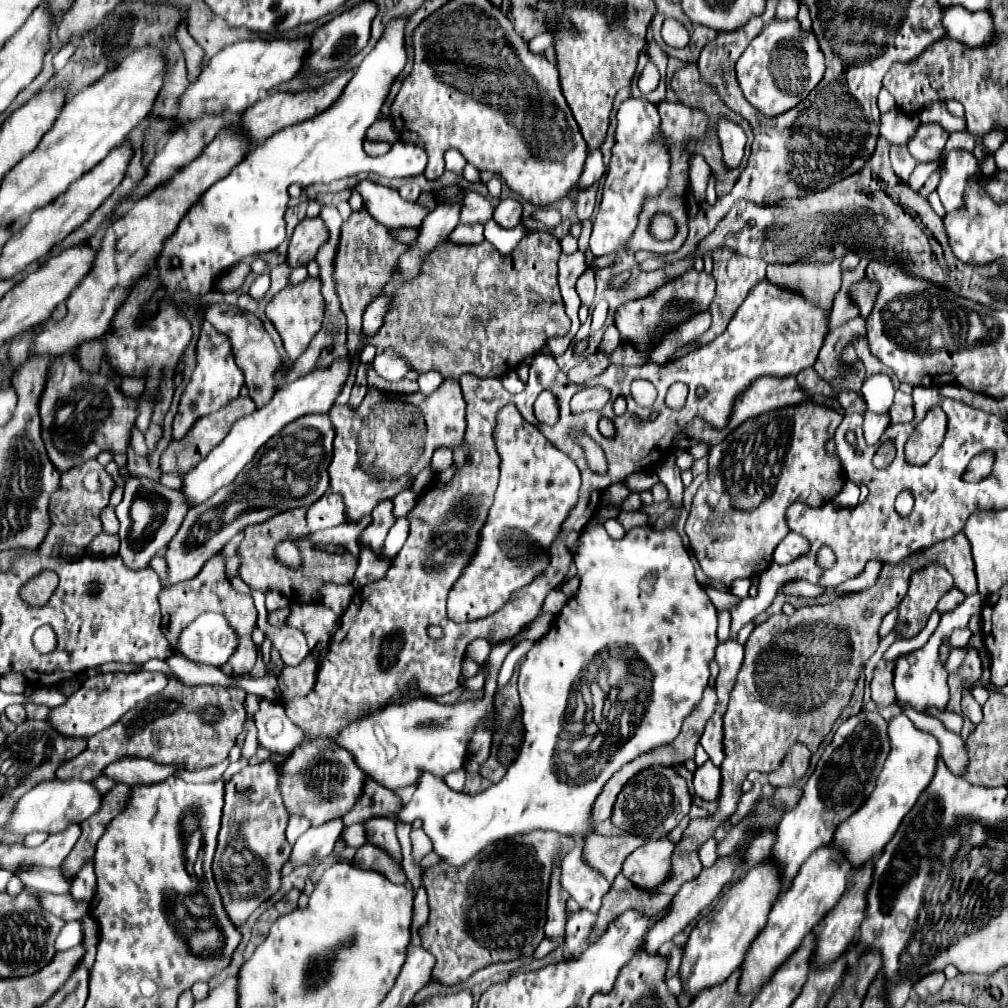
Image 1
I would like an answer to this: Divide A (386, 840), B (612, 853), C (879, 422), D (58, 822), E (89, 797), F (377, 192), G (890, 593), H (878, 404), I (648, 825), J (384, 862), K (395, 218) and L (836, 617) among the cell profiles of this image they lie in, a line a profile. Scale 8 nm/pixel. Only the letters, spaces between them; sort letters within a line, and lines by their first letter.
A
B
C
D E
F K
G L
H
I
J

